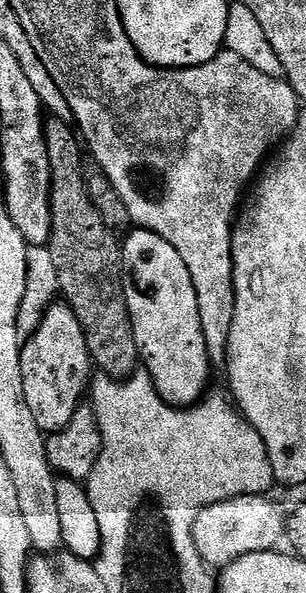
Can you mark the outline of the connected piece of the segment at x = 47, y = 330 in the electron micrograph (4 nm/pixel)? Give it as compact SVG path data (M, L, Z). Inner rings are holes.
M53 304L44 314L40 326L23 343L20 352L22 388L26 388L26 404L38 420L45 435L58 434L74 420L74 412L85 401L94 374L94 363L82 324L67 304Z

